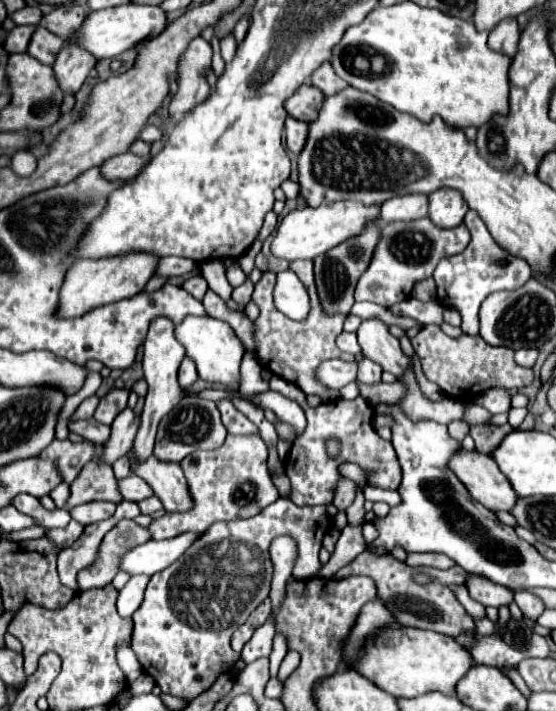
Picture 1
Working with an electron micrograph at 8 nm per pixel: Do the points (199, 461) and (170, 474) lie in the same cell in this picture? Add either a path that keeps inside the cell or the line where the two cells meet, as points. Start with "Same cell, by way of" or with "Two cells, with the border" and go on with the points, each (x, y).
Two cells, with the border (166, 512), (186, 513), (187, 511), (192, 511), (194, 507), (189, 484), (180, 464)

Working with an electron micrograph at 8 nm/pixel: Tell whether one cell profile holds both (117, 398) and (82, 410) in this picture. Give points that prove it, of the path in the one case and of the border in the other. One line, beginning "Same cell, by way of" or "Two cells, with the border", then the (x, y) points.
Two cells, with the border (94, 418), (95, 411), (99, 406), (101, 398)

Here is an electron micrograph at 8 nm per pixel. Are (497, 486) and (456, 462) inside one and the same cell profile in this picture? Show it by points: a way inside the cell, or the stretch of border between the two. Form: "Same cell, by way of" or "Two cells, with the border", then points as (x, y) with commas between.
Same cell, by way of (488, 480)

